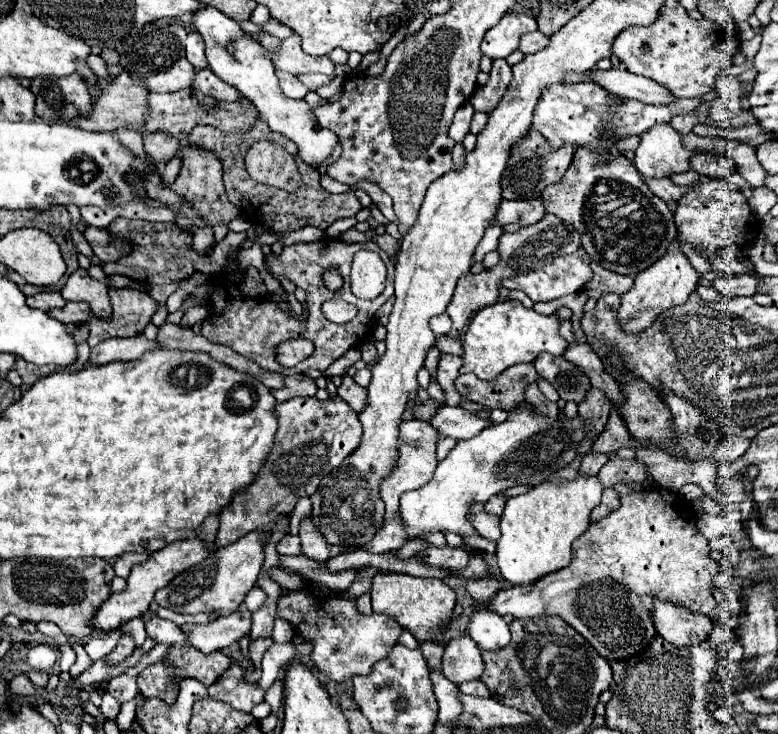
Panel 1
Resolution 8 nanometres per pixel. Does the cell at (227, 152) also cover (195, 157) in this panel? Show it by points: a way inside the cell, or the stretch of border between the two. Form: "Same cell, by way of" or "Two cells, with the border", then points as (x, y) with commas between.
Two cells, with the border (181, 147), (193, 144), (216, 153), (223, 166), (223, 185), (226, 196), (232, 204), (235, 204), (244, 211), (244, 216)

